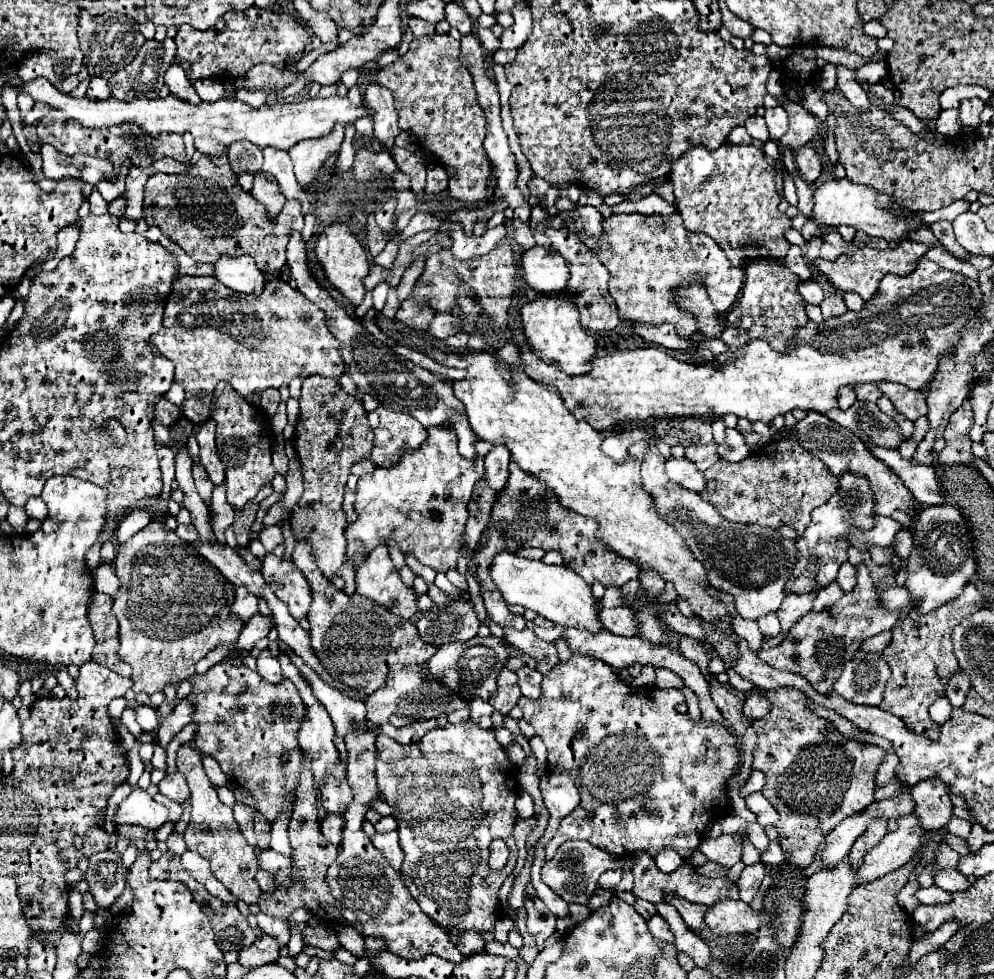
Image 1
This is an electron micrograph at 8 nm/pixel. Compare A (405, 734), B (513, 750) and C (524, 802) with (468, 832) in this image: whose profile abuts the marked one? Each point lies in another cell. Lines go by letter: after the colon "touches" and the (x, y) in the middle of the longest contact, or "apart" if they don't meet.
A: touches (402, 743)
B: touches (510, 759)
C: touches (515, 806)

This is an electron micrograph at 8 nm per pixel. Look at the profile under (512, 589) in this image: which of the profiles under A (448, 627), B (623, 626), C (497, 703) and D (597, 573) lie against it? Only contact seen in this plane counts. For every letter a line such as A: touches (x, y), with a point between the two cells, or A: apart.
A: apart
B: touches (601, 621)
C: apart
D: touches (492, 579)

